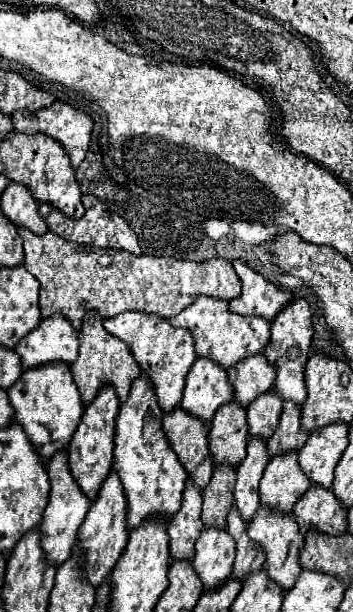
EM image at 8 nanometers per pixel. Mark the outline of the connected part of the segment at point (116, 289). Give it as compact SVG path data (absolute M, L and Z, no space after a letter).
M19 227L25 249L25 269L41 283L39 307L41 317L63 313L75 329L89 309L97 309L103 319L123 311L147 311L165 319L181 313L197 295L219 299L235 299L241 295L241 281L233 265L225 259L209 259L203 263L181 261L175 257L133 255L119 249L97 249L93 245L75 245L57 237L53 231L37 237L29 229Z

